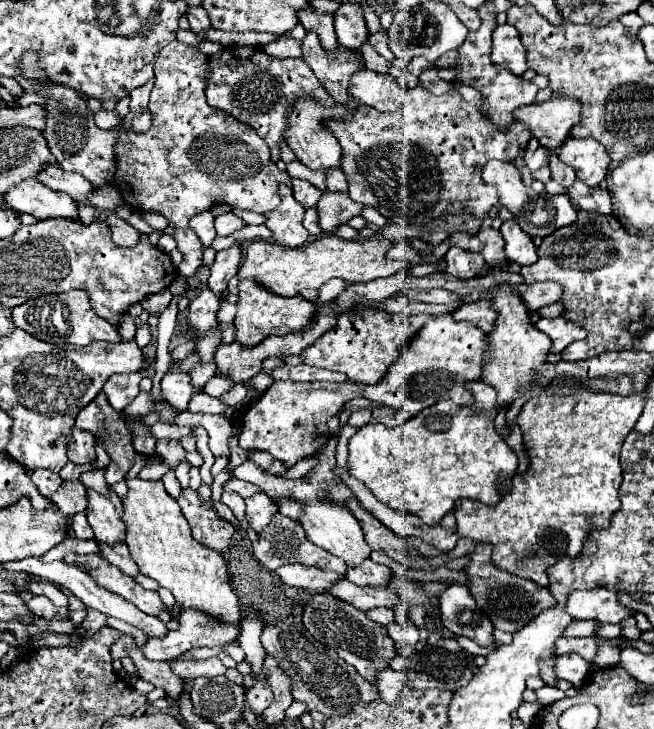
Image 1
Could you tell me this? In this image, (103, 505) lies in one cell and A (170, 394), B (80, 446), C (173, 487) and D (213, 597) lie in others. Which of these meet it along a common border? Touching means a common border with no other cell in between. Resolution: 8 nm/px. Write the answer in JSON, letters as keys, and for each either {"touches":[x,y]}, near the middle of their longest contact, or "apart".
{"A":"apart","B":"apart","C":"apart","D":{"touches":[123,520]}}

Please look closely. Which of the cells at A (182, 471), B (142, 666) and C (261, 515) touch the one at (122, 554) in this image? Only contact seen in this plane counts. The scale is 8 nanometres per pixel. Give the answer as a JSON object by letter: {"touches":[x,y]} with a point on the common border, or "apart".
{"A":"apart","B":"apart","C":"apart"}

